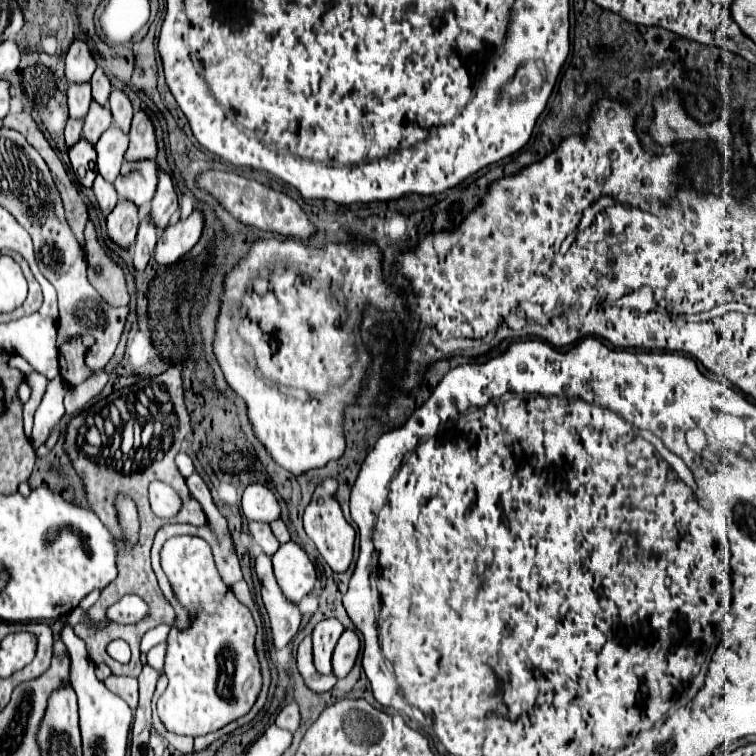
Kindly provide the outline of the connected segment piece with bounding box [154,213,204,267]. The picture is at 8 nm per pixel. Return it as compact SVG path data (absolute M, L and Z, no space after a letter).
M192 213L188 219L182 219L176 225L166 227L156 243L154 261L164 267L176 263L196 245L196 241L202 235L202 227L204 227L204 219L200 213Z

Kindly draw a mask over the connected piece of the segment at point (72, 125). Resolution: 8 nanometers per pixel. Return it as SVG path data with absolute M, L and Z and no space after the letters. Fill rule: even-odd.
M68 119L64 135L66 135L66 147L76 145L82 137L82 119Z

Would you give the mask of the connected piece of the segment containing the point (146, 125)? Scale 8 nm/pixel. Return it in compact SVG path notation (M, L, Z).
M136 111L130 127L130 145L126 151L126 161L156 159L156 139L154 125L144 111Z

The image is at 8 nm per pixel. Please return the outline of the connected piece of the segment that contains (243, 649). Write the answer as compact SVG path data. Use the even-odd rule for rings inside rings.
M180 535L166 541L162 547L162 569L170 581L172 593L178 603L190 613L190 625L184 629L172 627L166 639L164 673L168 677L168 687L158 699L158 717L170 733L176 735L206 735L230 721L246 715L254 705L260 687L260 665L254 651L256 623L246 605L242 605L230 587L216 573L216 563L210 545L194 535Z

